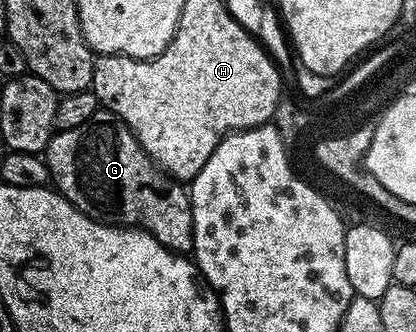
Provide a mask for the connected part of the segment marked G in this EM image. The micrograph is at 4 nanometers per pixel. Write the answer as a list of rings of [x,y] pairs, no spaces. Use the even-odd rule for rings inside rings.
[[[99,107],[87,122],[80,124],[78,127],[72,127],[71,130],[57,130],[54,135],[57,137],[58,141],[52,141],[54,145],[51,145],[50,142],[48,142],[45,147],[45,149],[50,152],[50,157],[45,160],[45,163],[48,167],[54,165],[54,171],[50,174],[50,181],[52,182],[53,188],[61,193],[62,196],[67,197],[78,210],[88,214],[89,217],[93,217],[95,221],[105,221],[119,227],[134,227],[134,217],[142,217],[142,224],[140,224],[138,228],[144,229],[146,232],[153,235],[161,245],[165,245],[166,248],[173,249],[182,255],[189,254],[191,250],[193,250],[194,220],[192,219],[192,207],[190,206],[189,209],[186,209],[186,206],[190,204],[189,192],[187,192],[179,182],[171,179],[155,165],[153,159],[142,149],[142,144],[134,138],[134,132],[132,132],[115,113]]]

